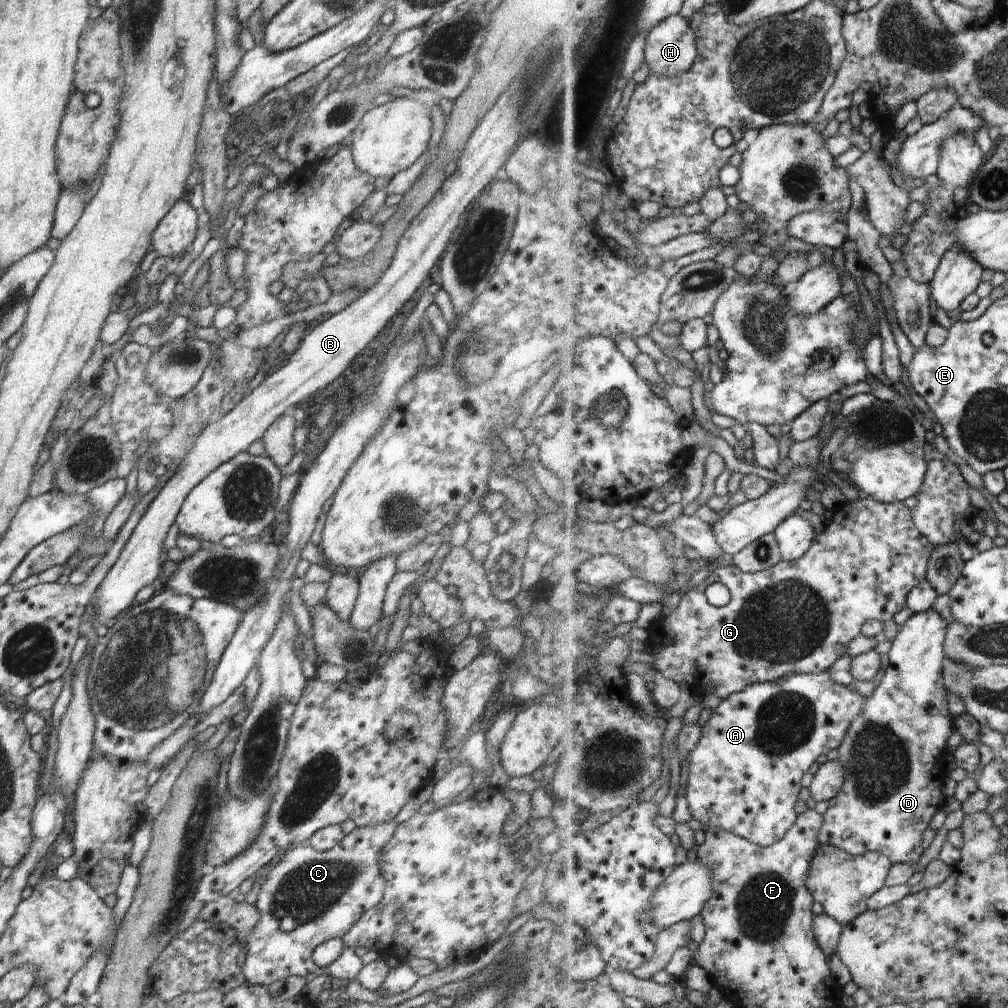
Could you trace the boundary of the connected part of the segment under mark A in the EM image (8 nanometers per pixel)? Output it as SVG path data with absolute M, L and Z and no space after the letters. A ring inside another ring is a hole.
M824 671L816 674L794 673L785 676L782 679L774 680L774 682L756 683L746 688L745 691L732 695L729 699L721 701L703 728L703 738L698 743L696 750L691 754L690 764L688 764L687 774L689 783L687 797L689 798L690 808L693 812L694 819L699 820L706 826L724 827L734 834L746 837L746 840L752 841L754 844L762 845L764 848L771 847L773 844L780 842L786 833L797 823L800 816L796 812L796 804L800 801L800 792L804 788L804 776L812 770L812 766L818 762L818 758L822 758L824 754L828 754L834 748L839 749L848 736L848 730L863 712L867 705L868 697L862 696L850 685L846 686L834 680L830 671Z

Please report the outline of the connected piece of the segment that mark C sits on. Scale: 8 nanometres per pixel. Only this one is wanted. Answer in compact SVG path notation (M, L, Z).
M397 822L356 827L327 851L317 851L309 845L298 845L285 852L267 874L255 903L259 921L247 940L248 952L242 967L246 982L268 988L274 982L291 976L328 974L345 984L355 980L367 959L346 948L331 964L319 967L313 960L313 950L330 939L341 939L363 912L378 906L385 889L380 870L380 853L394 836Z

